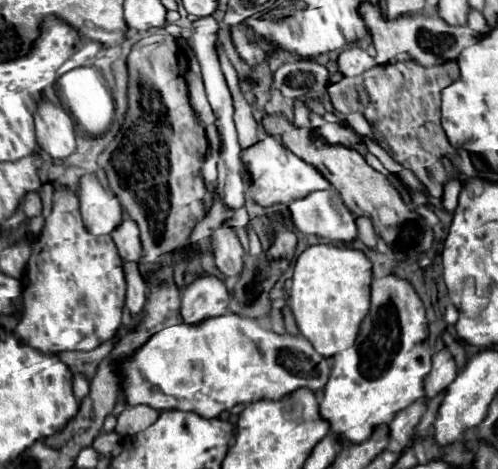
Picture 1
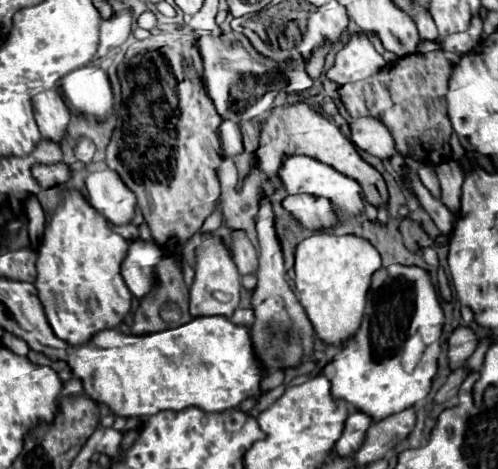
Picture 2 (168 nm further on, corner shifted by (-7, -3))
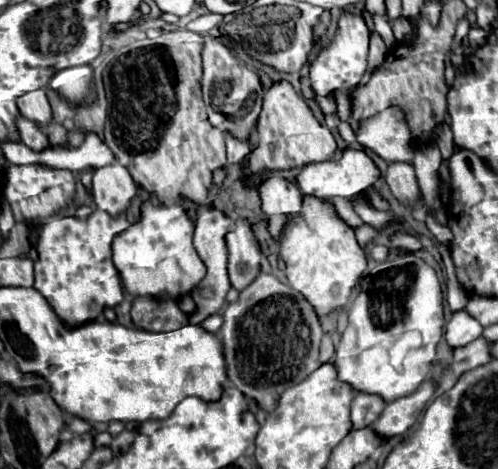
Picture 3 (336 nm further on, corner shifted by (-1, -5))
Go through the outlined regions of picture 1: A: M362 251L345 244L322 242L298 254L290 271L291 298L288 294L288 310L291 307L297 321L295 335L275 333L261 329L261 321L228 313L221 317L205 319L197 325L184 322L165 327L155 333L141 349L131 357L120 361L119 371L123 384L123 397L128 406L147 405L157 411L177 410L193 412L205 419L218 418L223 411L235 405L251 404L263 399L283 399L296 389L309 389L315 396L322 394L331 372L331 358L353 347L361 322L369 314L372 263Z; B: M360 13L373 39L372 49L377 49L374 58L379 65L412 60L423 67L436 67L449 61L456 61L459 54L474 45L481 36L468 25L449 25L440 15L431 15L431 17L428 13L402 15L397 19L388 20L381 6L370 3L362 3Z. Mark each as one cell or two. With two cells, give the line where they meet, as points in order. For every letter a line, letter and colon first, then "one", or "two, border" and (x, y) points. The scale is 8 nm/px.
A: two, border (296, 332), (302, 334), (320, 354), (330, 359)
B: one

